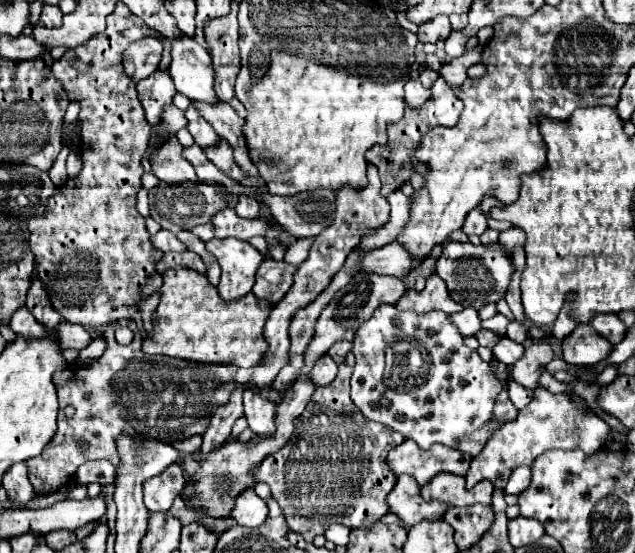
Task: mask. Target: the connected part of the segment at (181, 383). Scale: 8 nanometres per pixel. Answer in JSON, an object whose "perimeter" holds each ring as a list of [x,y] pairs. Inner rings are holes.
{"perimeter":[[[119,320],[113,326],[129,326],[135,330],[135,338],[129,346],[121,346],[115,340],[113,328],[105,330],[105,340],[107,348],[105,354],[97,360],[93,360],[89,366],[81,364],[69,364],[65,370],[55,372],[53,384],[57,388],[59,396],[59,416],[57,416],[57,432],[51,438],[51,442],[45,446],[43,454],[37,458],[31,458],[29,462],[29,480],[35,486],[35,494],[43,496],[49,492],[55,492],[63,486],[69,484],[69,480],[75,476],[75,470],[89,462],[89,460],[109,460],[115,468],[119,466],[119,456],[117,456],[117,446],[115,438],[123,432],[131,436],[147,436],[147,438],[159,438],[163,442],[173,442],[173,440],[183,440],[195,434],[203,434],[209,426],[211,414],[215,408],[227,404],[229,394],[233,392],[235,384],[239,382],[249,382],[241,380],[243,372],[239,366],[227,366],[227,364],[195,364],[195,362],[159,362],[163,358],[159,356],[147,356],[141,352],[141,330],[135,326],[131,320]],[[73,406],[75,414],[71,418],[65,416],[65,408]],[[87,440],[89,448],[85,452],[79,452],[77,442]]]}

